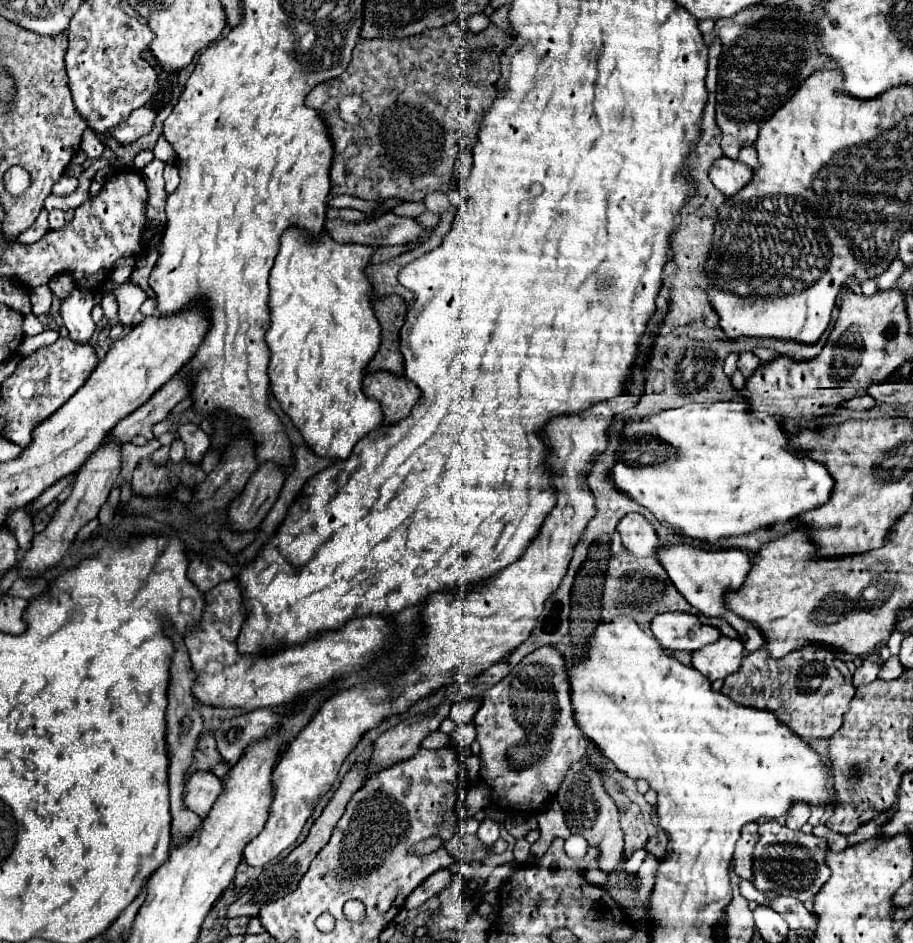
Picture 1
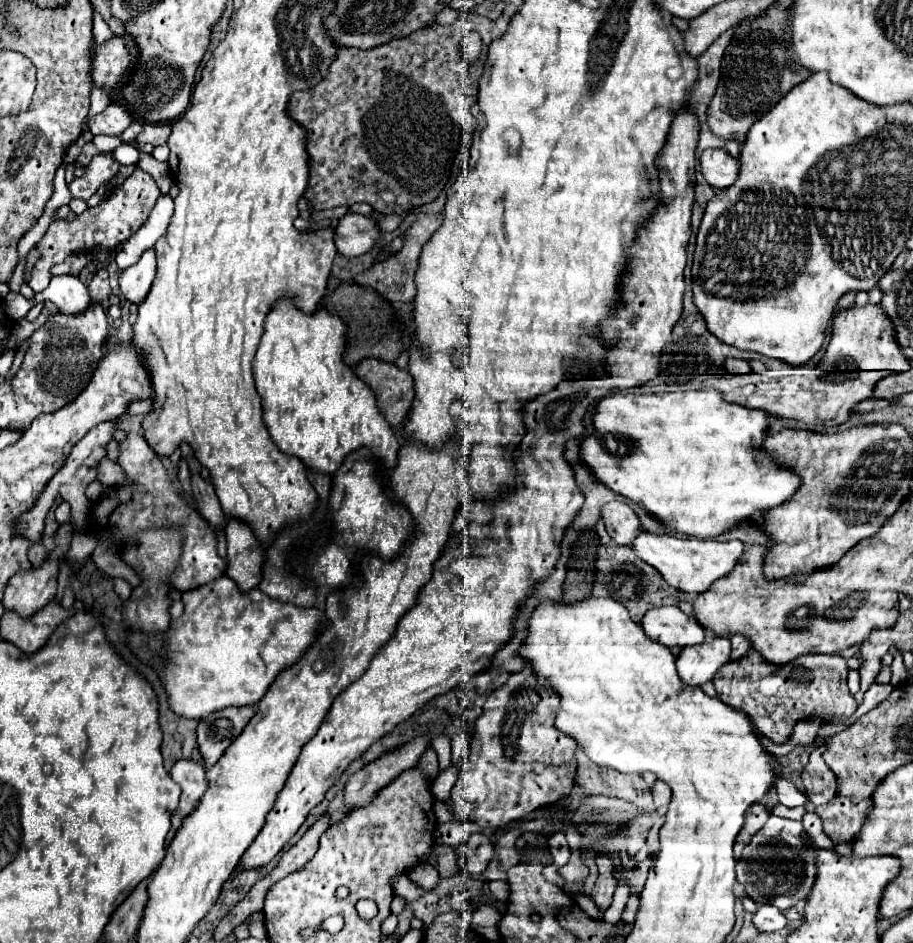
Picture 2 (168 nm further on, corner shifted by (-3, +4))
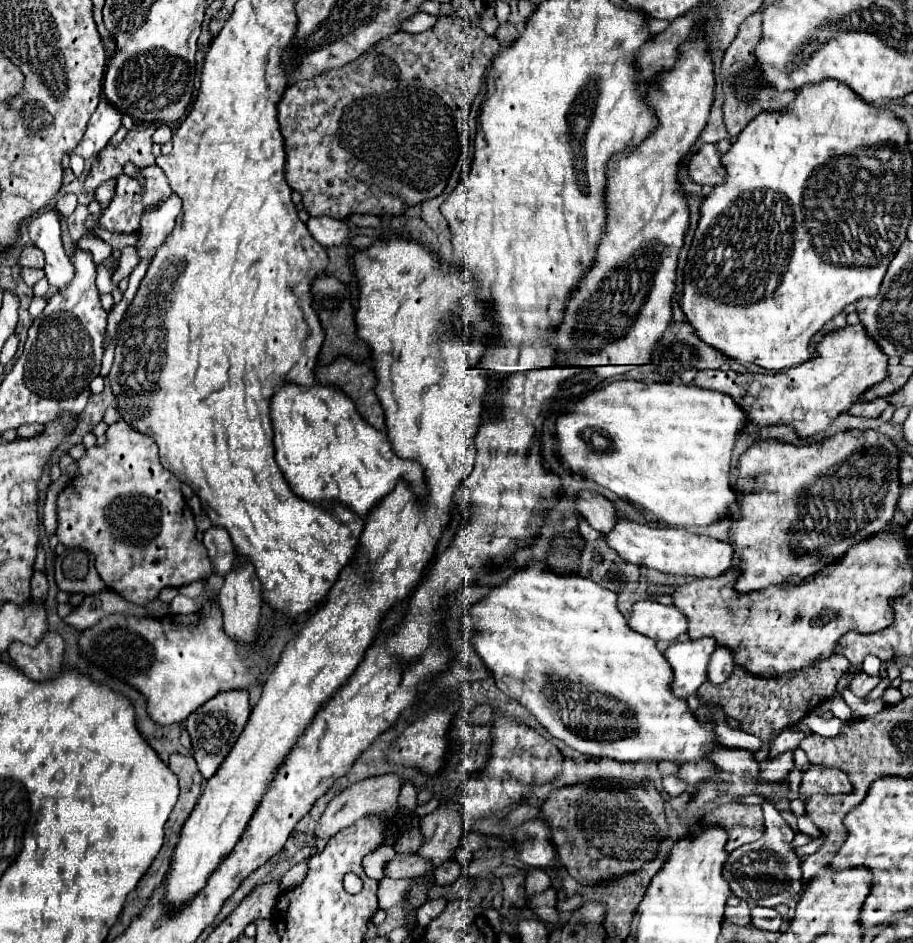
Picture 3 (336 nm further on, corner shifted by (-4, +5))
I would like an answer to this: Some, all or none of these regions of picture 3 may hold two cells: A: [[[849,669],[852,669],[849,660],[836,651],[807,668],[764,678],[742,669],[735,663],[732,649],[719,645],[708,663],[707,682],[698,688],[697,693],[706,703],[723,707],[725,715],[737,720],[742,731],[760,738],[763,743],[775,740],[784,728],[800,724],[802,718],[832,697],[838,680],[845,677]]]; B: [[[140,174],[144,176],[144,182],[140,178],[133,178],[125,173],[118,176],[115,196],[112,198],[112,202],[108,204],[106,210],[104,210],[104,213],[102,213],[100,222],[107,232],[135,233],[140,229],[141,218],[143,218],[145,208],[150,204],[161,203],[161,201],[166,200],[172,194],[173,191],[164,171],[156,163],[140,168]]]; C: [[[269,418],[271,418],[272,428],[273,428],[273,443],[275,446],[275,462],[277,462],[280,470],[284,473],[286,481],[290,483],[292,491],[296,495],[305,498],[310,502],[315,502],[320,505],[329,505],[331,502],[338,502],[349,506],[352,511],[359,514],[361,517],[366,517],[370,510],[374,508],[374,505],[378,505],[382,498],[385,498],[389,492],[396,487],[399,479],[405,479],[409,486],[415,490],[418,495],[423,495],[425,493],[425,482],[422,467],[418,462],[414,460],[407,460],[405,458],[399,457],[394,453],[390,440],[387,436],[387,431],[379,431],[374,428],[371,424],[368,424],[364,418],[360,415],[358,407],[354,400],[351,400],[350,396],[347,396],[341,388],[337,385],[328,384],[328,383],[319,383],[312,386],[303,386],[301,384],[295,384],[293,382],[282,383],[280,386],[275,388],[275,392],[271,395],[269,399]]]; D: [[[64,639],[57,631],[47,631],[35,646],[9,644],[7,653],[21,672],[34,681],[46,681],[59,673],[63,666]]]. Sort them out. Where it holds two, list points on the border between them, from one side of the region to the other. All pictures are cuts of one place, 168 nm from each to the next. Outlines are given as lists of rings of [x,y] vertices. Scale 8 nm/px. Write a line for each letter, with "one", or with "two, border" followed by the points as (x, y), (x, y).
A: two, border (737, 665), (722, 683), (707, 681)
B: one
C: one
D: one

